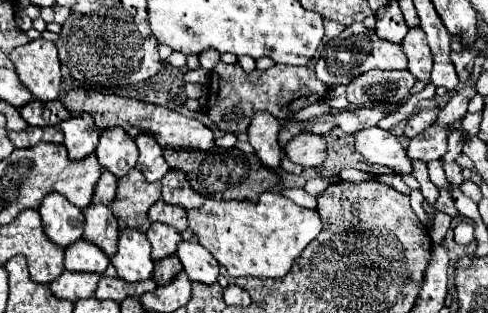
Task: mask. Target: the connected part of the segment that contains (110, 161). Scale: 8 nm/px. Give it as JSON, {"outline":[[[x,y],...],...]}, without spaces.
{"outline":[[[111,127],[101,131],[95,155],[105,169],[123,177],[137,163],[137,145],[121,127]]]}

